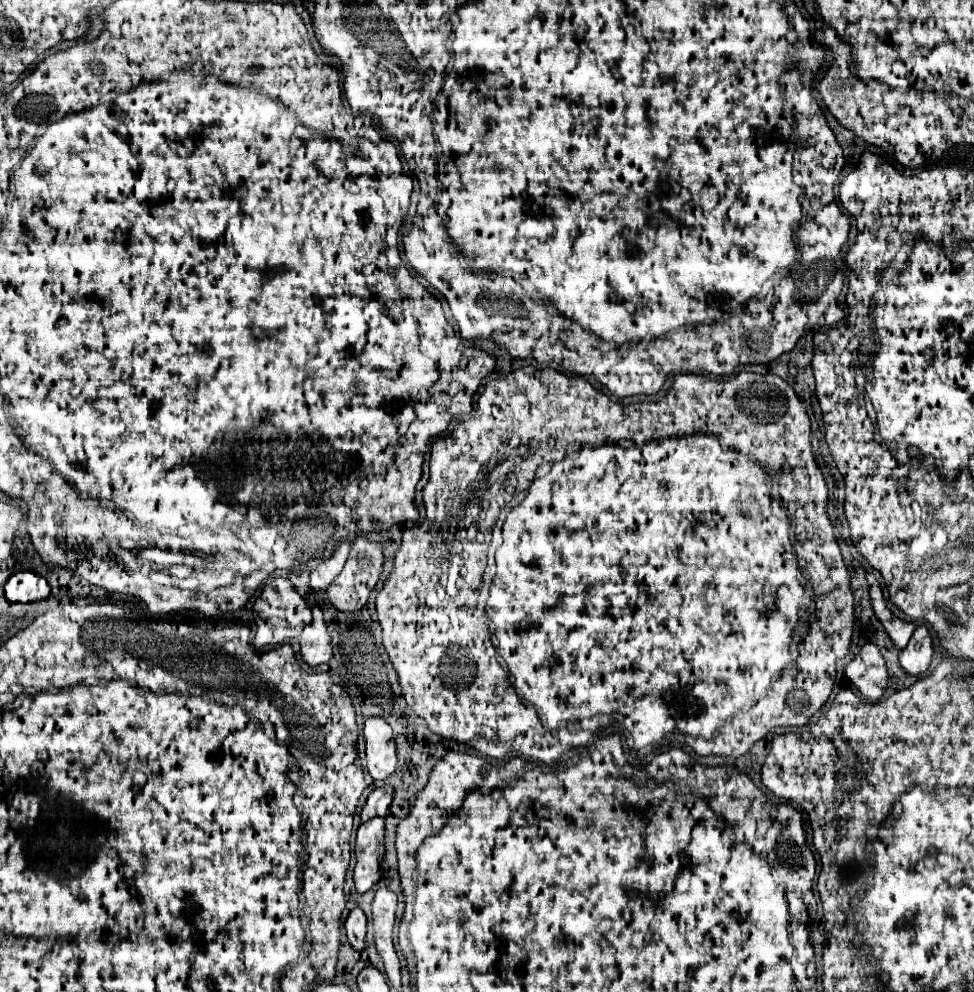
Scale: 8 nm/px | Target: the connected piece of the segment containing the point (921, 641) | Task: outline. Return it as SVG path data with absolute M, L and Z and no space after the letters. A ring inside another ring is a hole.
M917 626L907 648L901 650L899 662L907 674L925 674L933 658L933 640L927 626Z

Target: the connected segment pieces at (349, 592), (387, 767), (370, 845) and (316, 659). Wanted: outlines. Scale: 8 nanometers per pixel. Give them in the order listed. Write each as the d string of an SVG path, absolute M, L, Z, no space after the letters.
M357 536L351 548L355 548L353 554L349 554L341 574L327 588L331 606L341 612L357 612L365 606L383 566L381 548L367 538Z
M383 718L365 720L365 742L367 742L367 770L375 780L385 780L395 772L395 740L391 726Z
M373 818L359 826L355 838L355 868L353 880L359 894L371 890L383 876L383 818Z
M313 606L313 620L303 628L299 642L305 664L319 666L331 660L331 636L327 632L319 606Z

